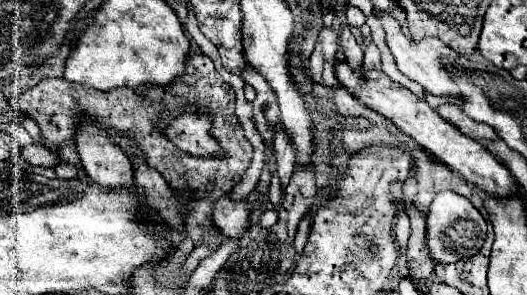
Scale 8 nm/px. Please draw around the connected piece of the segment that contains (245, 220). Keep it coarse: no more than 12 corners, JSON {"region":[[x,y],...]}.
{"region":[[224,194],[212,208],[212,224],[224,238],[250,228],[250,204]]}

